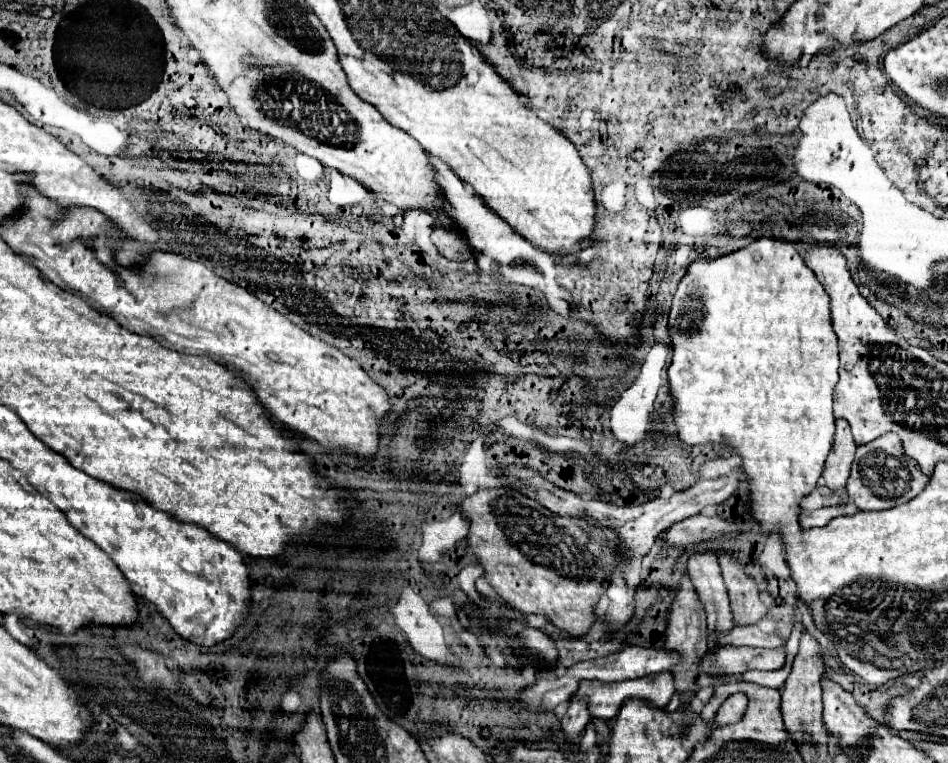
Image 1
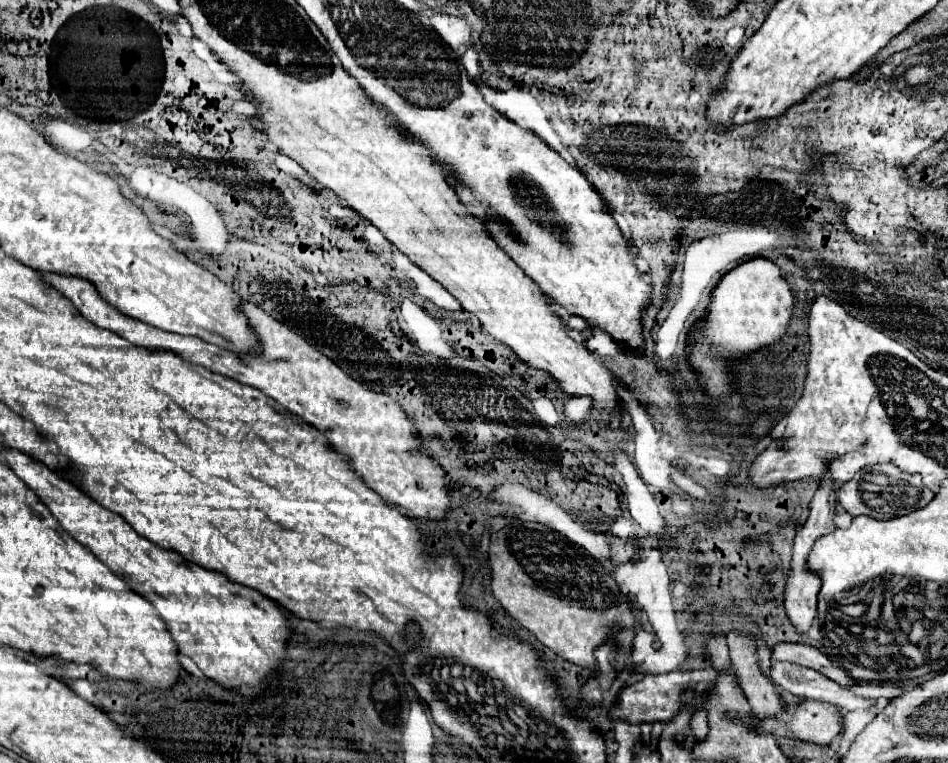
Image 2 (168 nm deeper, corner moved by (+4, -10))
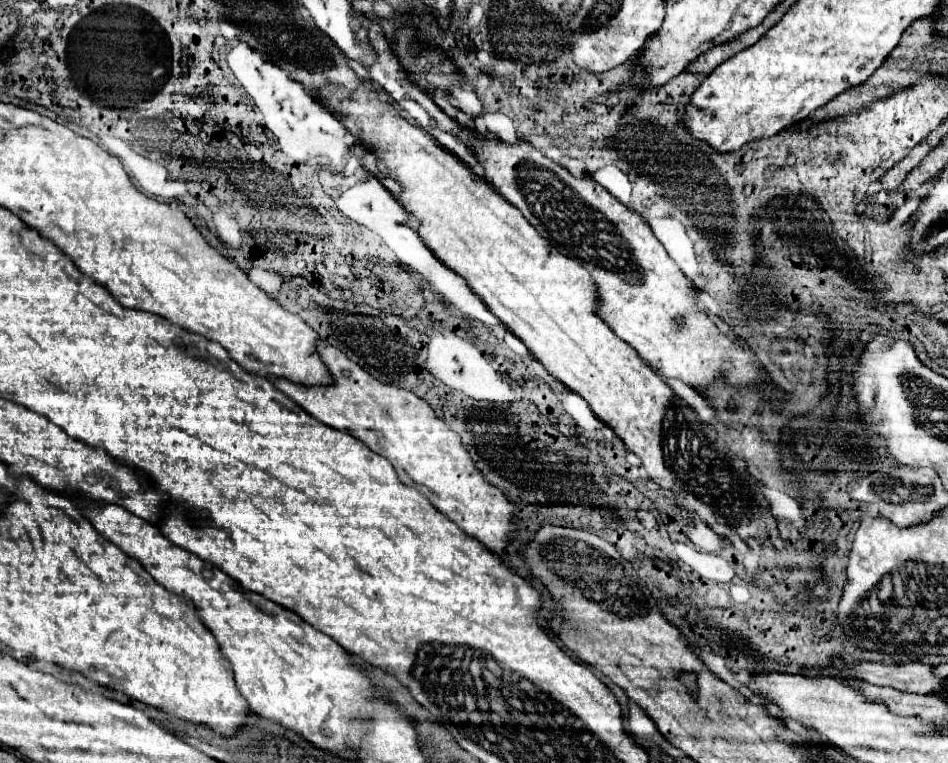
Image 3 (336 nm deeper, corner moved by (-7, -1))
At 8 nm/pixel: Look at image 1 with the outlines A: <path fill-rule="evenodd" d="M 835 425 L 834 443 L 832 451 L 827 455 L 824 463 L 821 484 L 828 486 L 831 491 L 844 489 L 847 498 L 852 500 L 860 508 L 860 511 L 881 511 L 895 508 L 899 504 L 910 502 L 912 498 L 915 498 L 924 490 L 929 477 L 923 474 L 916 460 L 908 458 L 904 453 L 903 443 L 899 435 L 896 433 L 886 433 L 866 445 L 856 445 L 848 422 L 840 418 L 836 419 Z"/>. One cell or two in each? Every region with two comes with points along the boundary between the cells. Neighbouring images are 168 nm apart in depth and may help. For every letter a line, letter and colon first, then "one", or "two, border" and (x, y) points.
A: two, border (857, 445), (848, 478), (845, 482), (845, 489)

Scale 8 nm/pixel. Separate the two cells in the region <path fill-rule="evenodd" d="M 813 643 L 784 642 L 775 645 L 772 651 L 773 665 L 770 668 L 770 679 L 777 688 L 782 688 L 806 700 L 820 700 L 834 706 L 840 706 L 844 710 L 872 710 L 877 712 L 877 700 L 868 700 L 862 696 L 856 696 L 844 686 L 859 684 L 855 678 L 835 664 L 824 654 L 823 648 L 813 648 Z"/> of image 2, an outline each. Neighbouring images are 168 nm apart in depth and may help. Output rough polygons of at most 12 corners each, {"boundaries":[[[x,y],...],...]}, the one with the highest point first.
{"boundaries":[[[813,643],[775,645],[773,661],[821,672],[841,686],[859,684]],[[773,661],[770,679],[806,700],[877,712],[821,672]]]}

